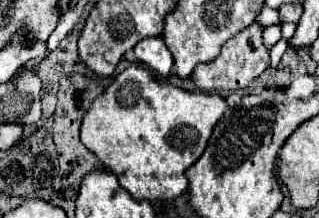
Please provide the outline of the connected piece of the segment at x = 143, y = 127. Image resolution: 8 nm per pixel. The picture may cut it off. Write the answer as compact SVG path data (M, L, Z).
M130 65L116 79L104 89L98 99L94 99L92 107L84 115L80 139L82 143L110 169L120 185L136 199L136 201L166 201L180 197L186 187L186 169L200 159L206 149L206 143L212 135L214 125L226 113L228 103L218 93L204 93L204 91L186 91L176 87L164 79L154 77L146 67Z

